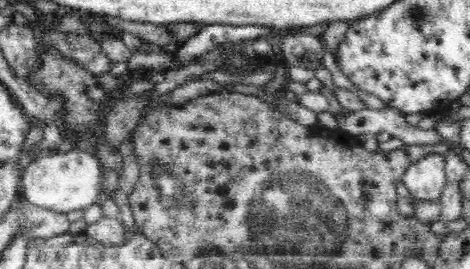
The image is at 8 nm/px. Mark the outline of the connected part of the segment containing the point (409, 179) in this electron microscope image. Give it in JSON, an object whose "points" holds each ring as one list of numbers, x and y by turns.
{"points":[[444,155,420,158,405,169,401,180,415,198,438,202,447,182]]}

